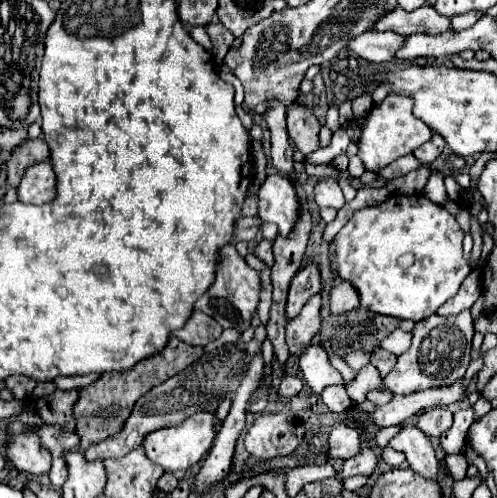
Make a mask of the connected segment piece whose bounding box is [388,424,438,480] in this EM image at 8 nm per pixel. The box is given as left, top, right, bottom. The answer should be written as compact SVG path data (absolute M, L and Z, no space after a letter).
M404 424L388 444L394 450L400 450L406 454L406 460L416 474L430 480L438 478L438 460L434 456L434 448L420 428L412 424Z

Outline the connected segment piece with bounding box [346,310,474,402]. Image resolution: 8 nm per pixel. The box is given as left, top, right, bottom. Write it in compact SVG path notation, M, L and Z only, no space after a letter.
M470 310L460 312L458 316L430 316L428 320L422 320L414 326L412 330L412 346L398 356L396 366L392 368L392 374L385 378L379 376L378 370L368 364L356 374L354 382L346 384L346 390L354 402L364 402L364 396L368 390L380 390L380 386L386 386L394 394L408 396L410 392L420 392L428 388L440 388L440 386L450 386L456 380L464 378L464 372L470 362L470 352L472 352L472 316Z

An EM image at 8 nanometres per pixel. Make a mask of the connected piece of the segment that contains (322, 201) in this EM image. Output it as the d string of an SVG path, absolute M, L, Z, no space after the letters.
M320 178L314 186L314 198L318 206L334 206L336 210L344 206L344 196L336 178Z

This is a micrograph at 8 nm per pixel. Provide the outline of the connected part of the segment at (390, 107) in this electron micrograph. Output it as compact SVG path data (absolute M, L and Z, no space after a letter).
M386 96L386 100L372 108L372 112L364 118L364 128L358 140L358 156L362 158L366 170L378 172L384 166L392 164L396 158L412 154L418 146L428 142L432 138L432 130L412 116L412 100L408 96Z

